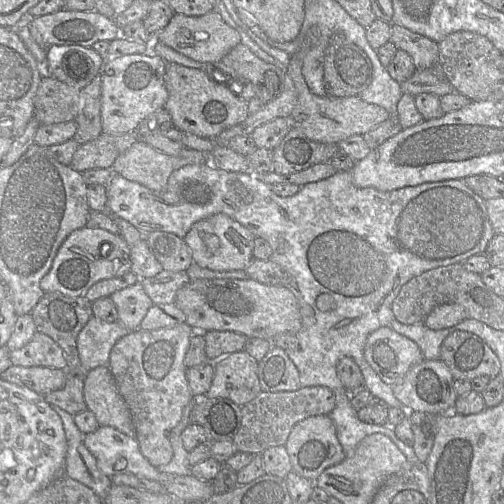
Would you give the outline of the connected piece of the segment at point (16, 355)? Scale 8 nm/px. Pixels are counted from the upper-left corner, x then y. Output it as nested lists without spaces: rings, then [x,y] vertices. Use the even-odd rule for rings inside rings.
[[[37,331],[22,348],[10,351],[12,365],[46,366],[67,370],[63,349],[48,335]]]

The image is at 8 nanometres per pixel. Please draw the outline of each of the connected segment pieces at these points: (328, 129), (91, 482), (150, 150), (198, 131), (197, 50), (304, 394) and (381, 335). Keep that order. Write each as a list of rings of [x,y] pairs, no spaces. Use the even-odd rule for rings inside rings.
[[[312,25],[307,33],[300,49],[290,56],[287,73],[291,76],[297,91],[297,102],[289,117],[292,126],[298,128],[304,135],[317,142],[338,143],[352,135],[363,135],[373,129],[379,123],[390,117],[390,113],[383,107],[365,102],[359,96],[332,97],[329,95],[318,96],[313,94],[303,77],[302,62],[312,45],[315,45],[320,37],[320,29]]]
[[[83,440],[67,443],[64,474],[89,487],[103,501],[112,485],[111,478],[100,471]]]
[[[138,140],[115,159],[111,169],[114,174],[160,192],[174,170],[188,164],[207,162],[209,155],[202,151],[183,149],[178,155],[168,155]]]
[[[166,63],[164,85],[168,92],[164,108],[171,117],[173,127],[181,132],[203,138],[214,138],[223,130],[243,121],[249,114],[248,101],[234,93],[230,81],[217,83],[209,78],[204,69]]]
[[[214,9],[202,16],[186,16],[174,13],[169,23],[158,34],[155,40],[171,47],[177,52],[200,63],[217,63],[221,61],[233,47],[241,43],[236,29],[229,26]]]
[[[326,386],[302,387],[296,391],[261,391],[252,401],[241,406],[241,423],[232,439],[237,452],[262,454],[270,447],[285,446],[296,423],[315,415],[329,415],[335,408],[336,396]]]
[[[389,326],[372,332],[365,343],[364,357],[386,384],[402,381],[408,370],[424,359],[419,346]]]

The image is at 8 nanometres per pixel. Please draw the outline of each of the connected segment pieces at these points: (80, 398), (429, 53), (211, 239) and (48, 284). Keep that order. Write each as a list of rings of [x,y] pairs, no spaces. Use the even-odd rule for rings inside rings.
[[[69,373],[62,389],[43,395],[50,405],[56,405],[71,415],[76,415],[87,409],[84,400],[83,375]]]
[[[392,24],[390,41],[397,49],[410,55],[417,70],[426,70],[438,64],[438,42],[428,37]]]
[[[223,213],[197,221],[183,238],[193,263],[214,271],[245,270],[253,259],[254,239],[255,235],[248,228]]]
[[[84,226],[72,231],[59,247],[51,268],[40,280],[46,292],[60,292],[69,297],[85,296],[96,282],[130,271],[130,246],[119,234],[101,228]]]

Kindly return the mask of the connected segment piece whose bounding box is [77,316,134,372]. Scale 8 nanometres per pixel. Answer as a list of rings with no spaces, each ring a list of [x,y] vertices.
[[[92,316],[77,338],[77,349],[83,372],[98,366],[109,366],[110,353],[116,342],[134,330],[119,321],[108,323]]]

